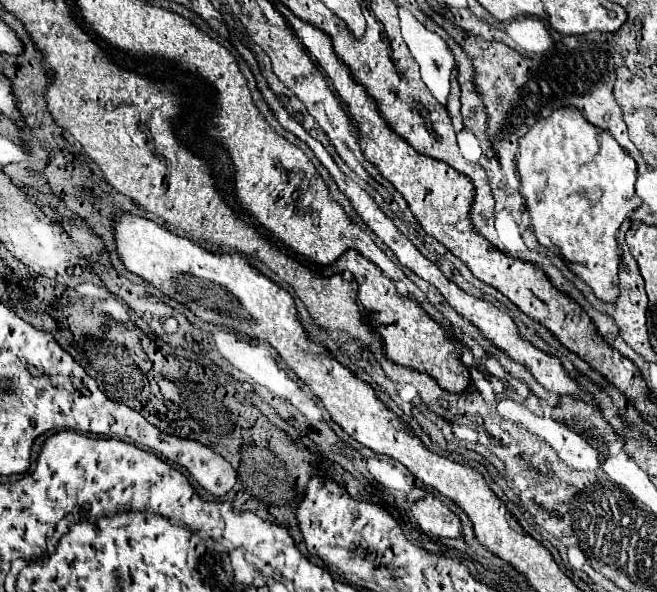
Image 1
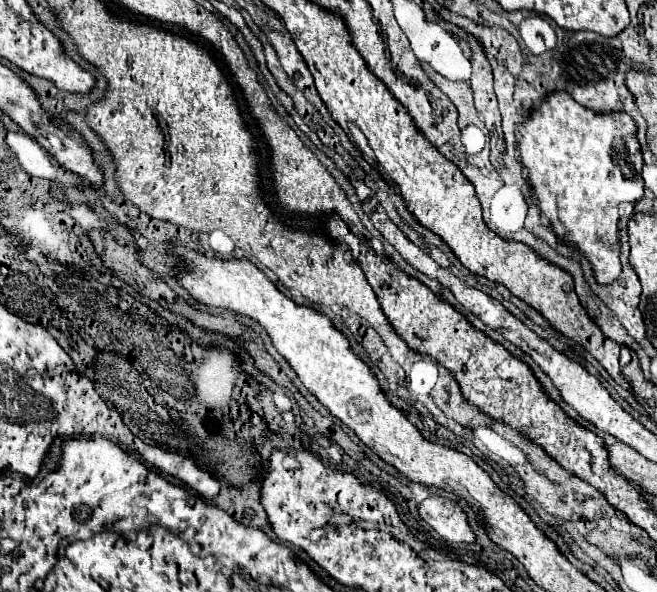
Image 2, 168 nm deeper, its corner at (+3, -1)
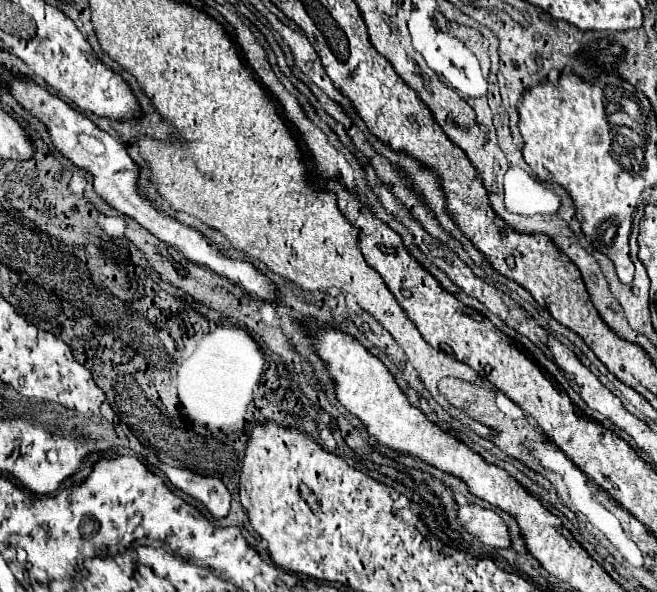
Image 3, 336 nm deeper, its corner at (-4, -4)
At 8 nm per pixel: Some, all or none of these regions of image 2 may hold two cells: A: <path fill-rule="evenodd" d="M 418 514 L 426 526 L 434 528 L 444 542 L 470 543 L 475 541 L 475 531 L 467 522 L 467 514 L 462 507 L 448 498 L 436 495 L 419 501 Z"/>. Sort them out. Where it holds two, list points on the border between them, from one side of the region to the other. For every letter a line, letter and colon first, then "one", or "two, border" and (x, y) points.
A: one

